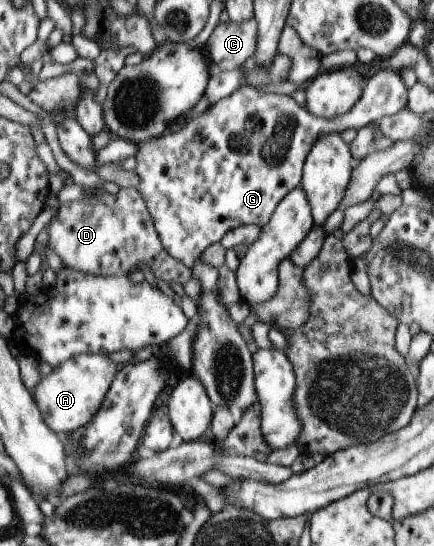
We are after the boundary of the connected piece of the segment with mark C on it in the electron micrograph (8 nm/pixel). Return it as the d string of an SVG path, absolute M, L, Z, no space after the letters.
M253 18L242 24L222 22L214 26L203 51L210 64L219 71L243 67L254 55L256 22Z

